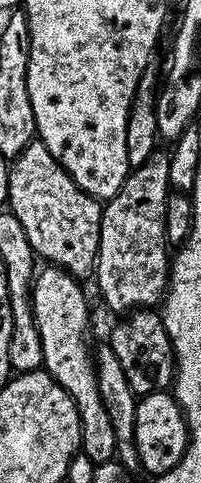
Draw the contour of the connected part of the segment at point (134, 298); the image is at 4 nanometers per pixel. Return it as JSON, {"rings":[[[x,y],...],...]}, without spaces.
{"rings":[[[155,151],[146,162],[131,168],[124,179],[120,191],[102,206],[102,226],[100,227],[100,251],[96,266],[98,289],[106,300],[106,305],[114,315],[125,315],[135,309],[154,309],[163,300],[170,279],[171,258],[166,257],[168,242],[164,227],[164,211],[168,195],[172,192],[168,179],[169,152]]]}

